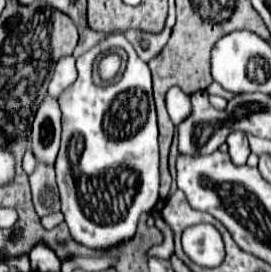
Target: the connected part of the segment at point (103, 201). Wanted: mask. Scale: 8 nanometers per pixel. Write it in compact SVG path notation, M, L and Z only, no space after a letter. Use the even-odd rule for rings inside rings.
M109 36L87 54L77 58L79 78L59 98L63 112L63 140L55 161L56 181L61 194L61 212L71 230L71 236L91 248L111 248L135 234L137 220L143 212L151 212L159 202L159 146L157 146L157 114L151 92L149 66L137 56L133 46L121 36ZM109 48L123 48L127 52L127 66L117 82L95 84L93 64L99 54Z

